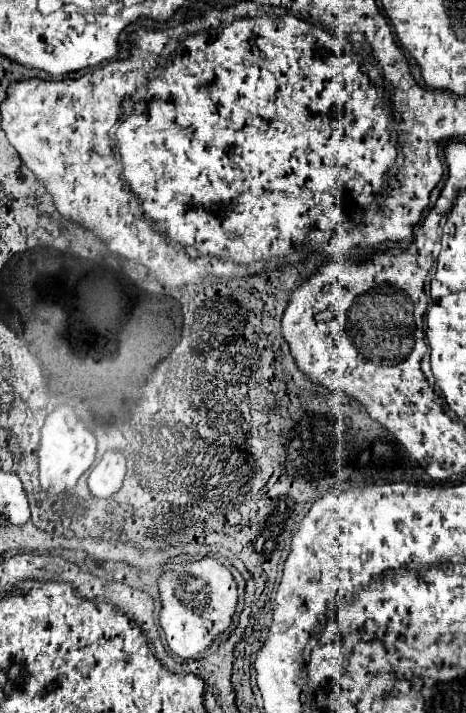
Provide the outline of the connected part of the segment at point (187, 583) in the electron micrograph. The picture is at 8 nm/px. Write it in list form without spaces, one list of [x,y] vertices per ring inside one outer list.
[[[213,557],[193,563],[171,563],[167,571],[159,575],[159,595],[159,625],[167,637],[169,649],[183,659],[197,657],[223,635],[237,607],[237,583],[231,571]]]

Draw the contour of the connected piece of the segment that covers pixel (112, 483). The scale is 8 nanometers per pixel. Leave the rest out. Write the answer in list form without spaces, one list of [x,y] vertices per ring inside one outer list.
[[[117,449],[105,451],[103,457],[99,459],[99,463],[89,473],[87,483],[89,483],[91,493],[99,499],[107,499],[107,497],[115,495],[123,483],[125,471],[127,471],[125,455]]]

